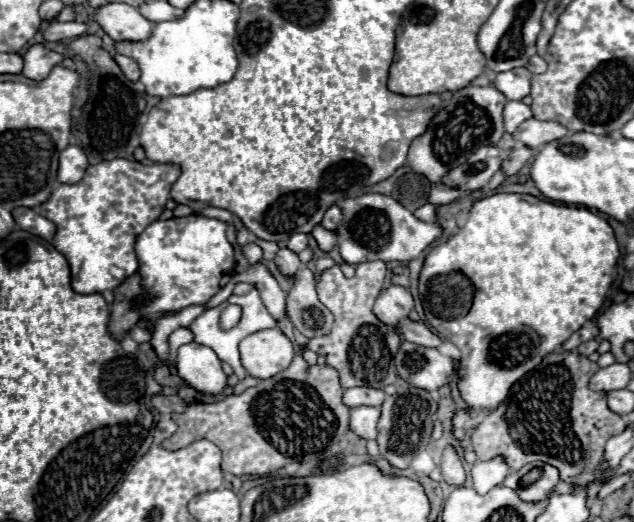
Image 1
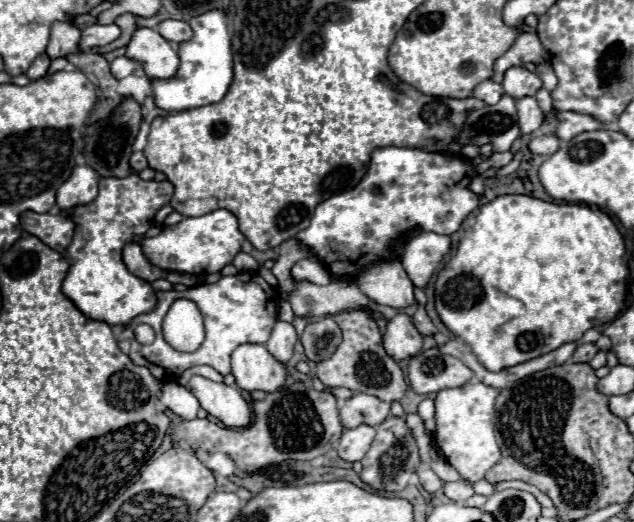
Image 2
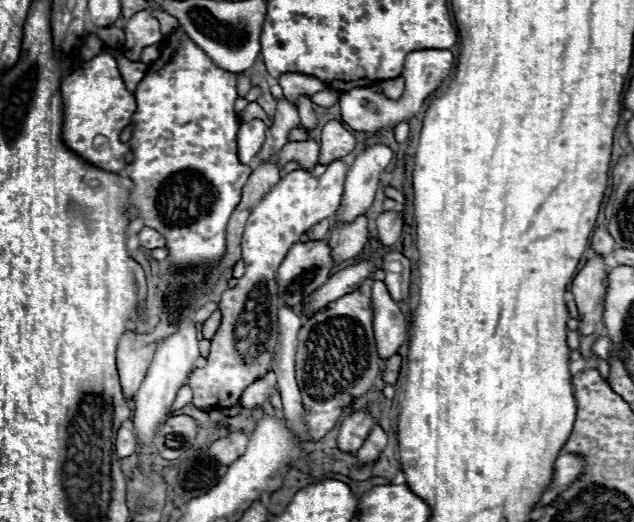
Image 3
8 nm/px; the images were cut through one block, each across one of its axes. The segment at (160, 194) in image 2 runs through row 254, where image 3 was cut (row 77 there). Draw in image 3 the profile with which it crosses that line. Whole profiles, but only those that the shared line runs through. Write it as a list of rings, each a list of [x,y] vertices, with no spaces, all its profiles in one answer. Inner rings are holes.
[[[104,50],[90,58],[88,62],[84,62],[78,70],[74,70],[68,78],[62,80],[60,92],[64,106],[62,126],[64,144],[92,166],[122,174],[122,170],[126,168],[124,154],[128,152],[128,148],[120,142],[120,134],[128,126],[132,112],[136,112],[136,102],[134,96],[124,86],[114,54]],[[96,136],[106,136],[108,148],[92,148]]]

